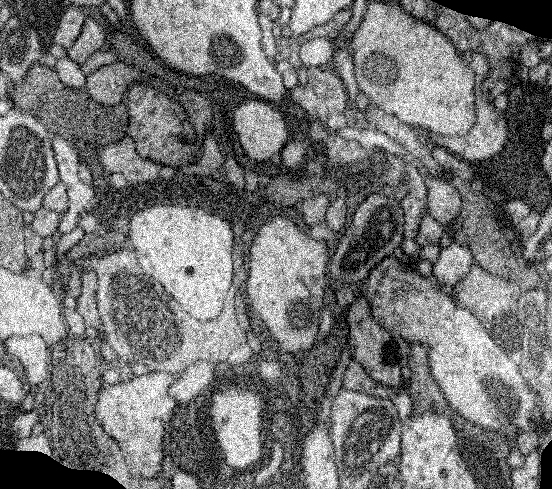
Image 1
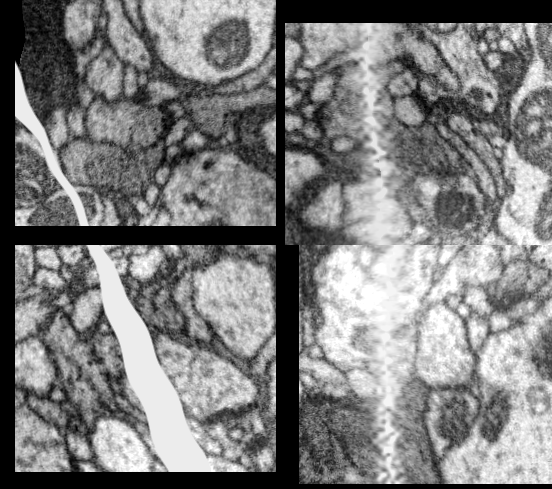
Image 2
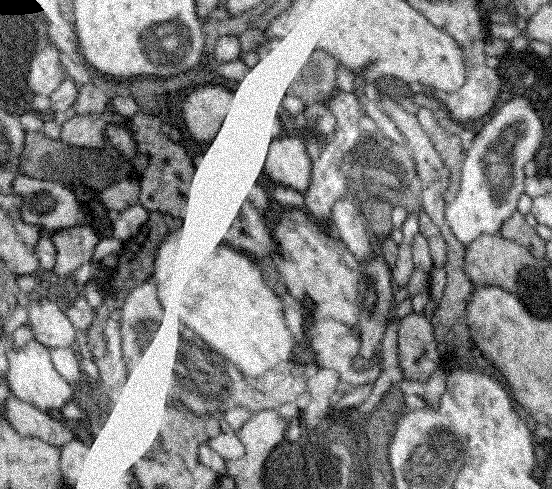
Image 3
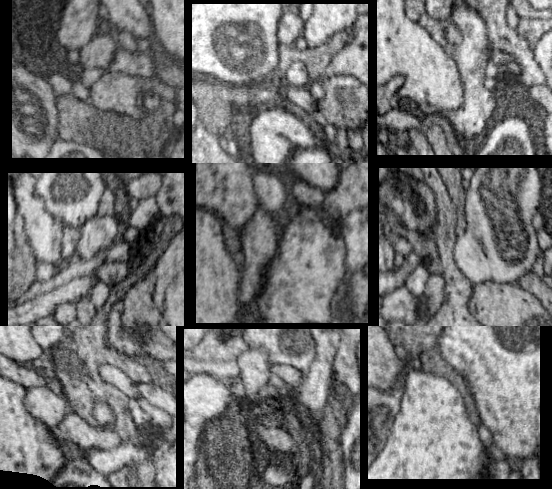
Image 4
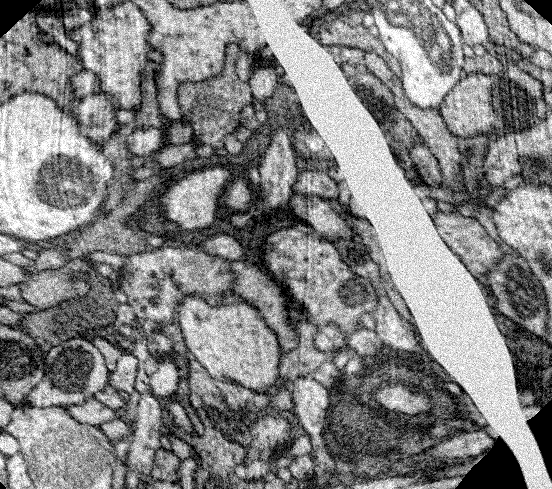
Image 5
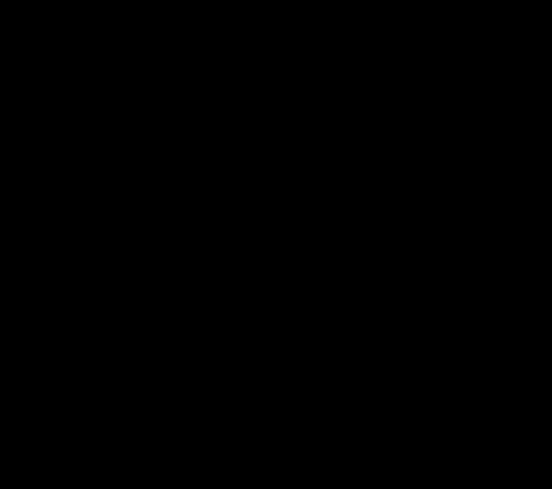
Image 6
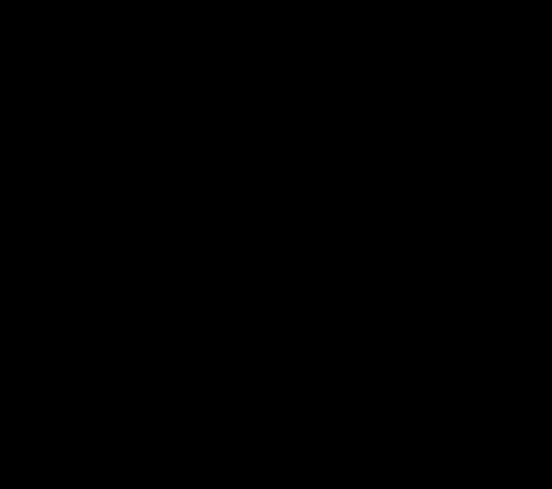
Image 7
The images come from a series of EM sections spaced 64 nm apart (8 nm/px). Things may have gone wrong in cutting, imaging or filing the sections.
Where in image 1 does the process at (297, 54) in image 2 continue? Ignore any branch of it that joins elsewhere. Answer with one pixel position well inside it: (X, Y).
(269, 8)

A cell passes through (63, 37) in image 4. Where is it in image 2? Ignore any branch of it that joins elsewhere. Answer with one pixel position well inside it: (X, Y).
(80, 17)

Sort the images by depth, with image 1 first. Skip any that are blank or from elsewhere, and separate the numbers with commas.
1, 3, 4, 5, 2

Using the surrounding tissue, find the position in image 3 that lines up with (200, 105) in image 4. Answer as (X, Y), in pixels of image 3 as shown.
(138, 105)

